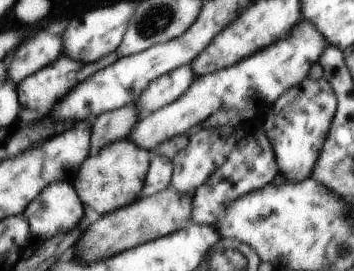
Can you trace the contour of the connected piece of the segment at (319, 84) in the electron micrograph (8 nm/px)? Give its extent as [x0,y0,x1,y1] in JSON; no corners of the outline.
[259,77,336,183]

